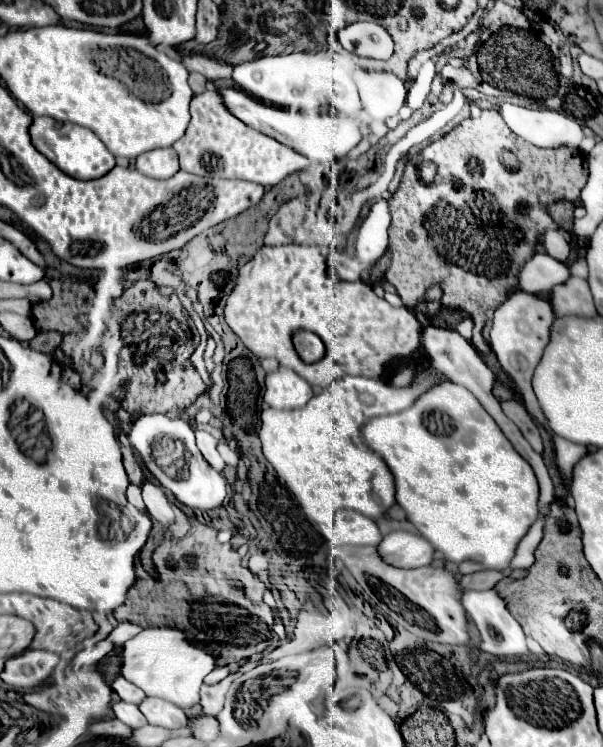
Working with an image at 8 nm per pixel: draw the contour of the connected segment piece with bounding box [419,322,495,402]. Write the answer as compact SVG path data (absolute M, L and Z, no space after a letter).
M427 324L423 330L421 330L421 346L423 350L427 352L429 356L429 362L433 368L437 370L443 370L443 374L455 382L455 384L461 384L465 386L467 390L471 390L481 402L485 398L485 390L491 390L491 382L495 380L495 374L489 370L489 366L483 362L483 358L479 356L479 352L471 346L471 342L467 342L457 330L451 330L451 328L441 328L441 326L435 326L435 324Z

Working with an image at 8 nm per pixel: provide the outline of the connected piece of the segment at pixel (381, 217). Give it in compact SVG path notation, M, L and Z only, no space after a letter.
M379 200L371 206L369 216L357 228L355 256L366 265L374 264L388 247L388 228L391 223L387 200Z

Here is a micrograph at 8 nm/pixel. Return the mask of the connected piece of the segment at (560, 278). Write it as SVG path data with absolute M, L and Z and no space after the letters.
M545 252L535 254L521 272L521 290L529 294L547 294L555 284L565 282L571 276L587 278L585 258L575 258L573 264L559 262Z

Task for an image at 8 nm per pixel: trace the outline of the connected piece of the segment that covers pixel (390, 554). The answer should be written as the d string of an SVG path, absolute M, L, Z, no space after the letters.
M391 532L377 546L379 556L395 568L419 568L433 560L433 546L419 534Z

